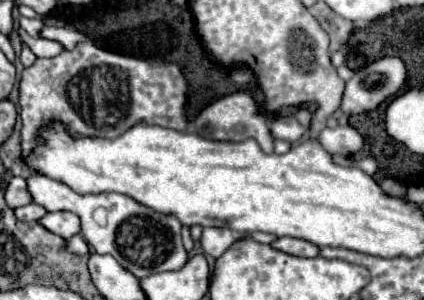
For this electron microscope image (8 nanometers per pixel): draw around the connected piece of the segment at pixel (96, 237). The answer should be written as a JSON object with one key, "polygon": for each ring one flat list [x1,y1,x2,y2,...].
{"polygon":[[32,174,26,178,26,182,36,204,44,206,48,212,70,210,78,214,86,242,98,254,112,254,126,270,138,278,148,278,166,270,180,270,188,262,188,252,184,250,180,238,182,224,178,218,172,218,172,214,156,214,156,210,148,210,148,206,142,206,124,194,82,196,76,194,70,186,40,174]]}

